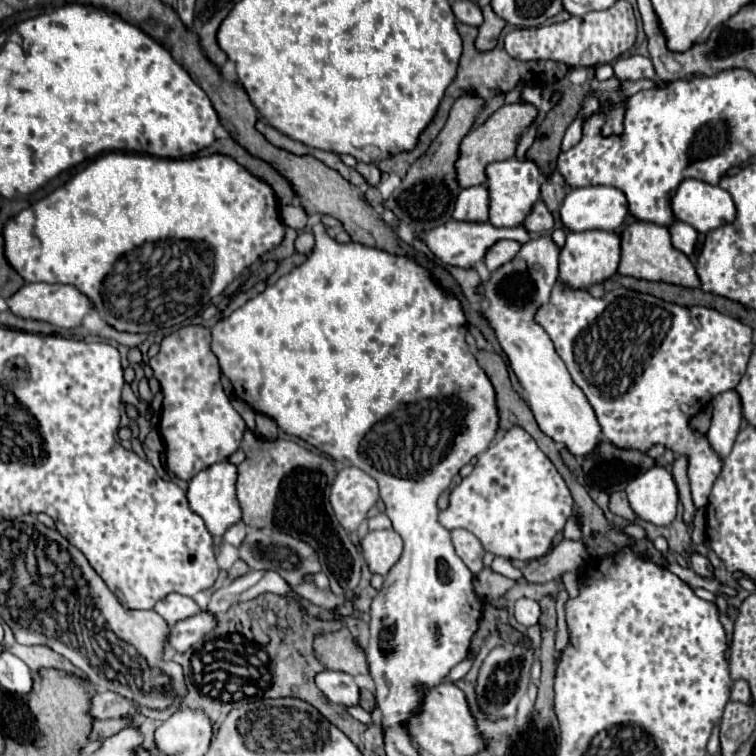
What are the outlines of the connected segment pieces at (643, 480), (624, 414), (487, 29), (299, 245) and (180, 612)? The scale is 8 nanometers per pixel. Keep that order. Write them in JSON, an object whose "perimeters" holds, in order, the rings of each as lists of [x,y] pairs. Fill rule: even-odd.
{"perimeters":[[[[653,466],[631,480],[625,488],[633,512],[655,526],[667,526],[675,520],[679,492],[669,470]]],[[[557,282],[551,290],[549,302],[539,306],[535,312],[535,322],[549,334],[573,382],[589,398],[603,436],[611,440],[615,448],[635,448],[639,452],[647,452],[651,446],[661,444],[665,450],[671,450],[675,458],[687,456],[693,504],[695,508],[705,506],[711,486],[723,468],[723,458],[711,448],[707,436],[689,426],[689,420],[713,396],[739,384],[753,348],[751,328],[713,308],[688,308],[663,302],[659,298],[637,296],[637,292],[627,294],[623,286],[607,292],[603,298],[593,298],[587,290],[565,288],[561,282]]],[[[485,6],[483,8],[483,16],[485,16],[485,22],[479,26],[479,36],[475,40],[475,48],[479,52],[485,52],[485,50],[491,50],[495,48],[497,44],[497,38],[505,26],[505,20],[495,16],[493,8],[491,6]]],[[[299,234],[297,240],[295,240],[295,248],[299,254],[309,254],[313,250],[313,244],[315,244],[315,238],[313,234]]],[[[167,594],[165,598],[161,598],[155,608],[153,608],[157,614],[161,614],[165,618],[165,622],[169,626],[173,626],[175,622],[179,620],[185,620],[189,616],[195,616],[199,612],[199,606],[187,598],[187,596],[181,596],[181,594]]]]}

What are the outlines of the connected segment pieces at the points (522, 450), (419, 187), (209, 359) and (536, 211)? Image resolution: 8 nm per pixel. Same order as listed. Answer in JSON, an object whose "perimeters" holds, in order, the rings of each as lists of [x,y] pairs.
{"perimeters":[[[[511,428],[479,456],[473,472],[453,488],[449,508],[439,514],[439,522],[447,530],[467,528],[481,540],[485,552],[501,554],[505,558],[539,558],[551,550],[555,534],[563,530],[567,518],[573,514],[573,508],[573,496],[551,460],[523,428]]],[[[473,94],[459,96],[449,112],[449,120],[439,132],[439,136],[433,140],[429,150],[411,164],[407,176],[403,178],[401,186],[393,190],[389,200],[385,202],[385,208],[389,208],[397,218],[405,220],[407,224],[421,228],[421,230],[431,230],[439,224],[445,224],[451,220],[451,212],[455,208],[455,200],[463,188],[459,188],[457,172],[455,172],[455,162],[459,160],[459,144],[467,132],[471,132],[477,114],[485,108],[485,100]]],[[[185,326],[161,342],[161,352],[149,360],[165,394],[159,434],[165,442],[169,470],[191,480],[203,468],[229,458],[243,440],[245,422],[233,410],[219,382],[217,356],[209,348],[211,332],[203,326]]],[[[539,200],[535,206],[533,206],[533,212],[527,216],[525,220],[525,228],[529,232],[547,232],[547,230],[553,230],[553,214],[549,212],[549,208],[545,206],[543,200]]]]}

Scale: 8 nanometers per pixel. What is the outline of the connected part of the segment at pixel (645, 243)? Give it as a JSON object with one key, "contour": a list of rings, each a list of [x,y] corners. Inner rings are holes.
{"contour":[[[633,222],[621,234],[621,264],[617,272],[623,276],[653,280],[653,282],[667,282],[667,284],[677,284],[685,288],[699,288],[699,276],[691,260],[683,252],[673,248],[669,230],[653,222]]]}

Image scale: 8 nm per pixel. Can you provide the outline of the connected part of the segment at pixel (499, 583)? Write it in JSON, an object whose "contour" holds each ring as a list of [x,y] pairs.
{"contour":[[[483,568],[479,574],[475,574],[475,582],[473,588],[477,592],[477,596],[485,598],[485,600],[497,600],[501,598],[515,582],[511,578],[505,578],[497,572],[493,572],[491,568]]]}

